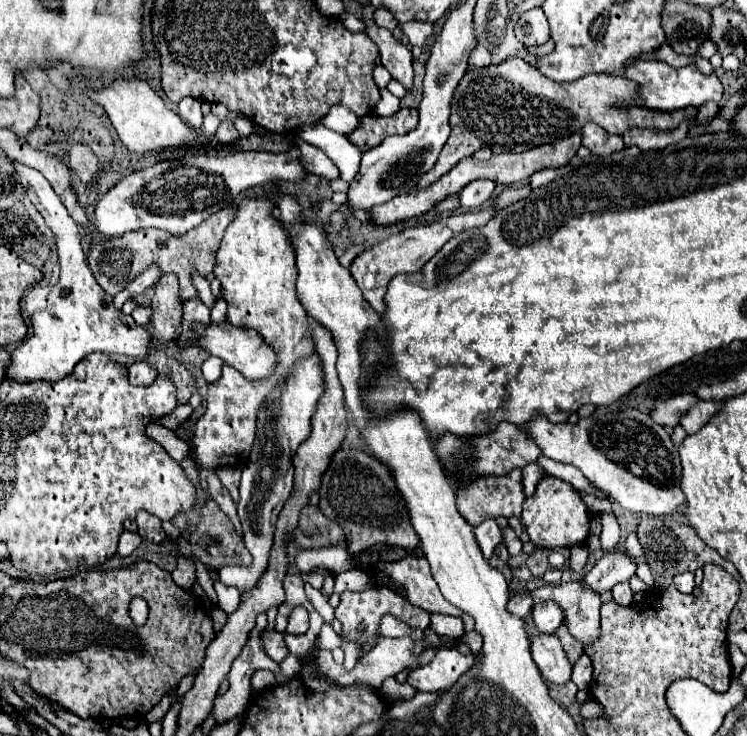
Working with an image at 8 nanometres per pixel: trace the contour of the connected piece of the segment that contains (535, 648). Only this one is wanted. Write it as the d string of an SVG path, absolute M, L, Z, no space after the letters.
M536 633L532 639L532 659L538 665L544 681L564 685L572 675L572 665L562 649L558 635Z

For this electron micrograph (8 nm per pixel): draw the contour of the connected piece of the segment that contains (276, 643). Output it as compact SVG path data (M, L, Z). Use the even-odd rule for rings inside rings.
M266 631L264 633L264 651L276 663L282 663L282 659L286 659L286 655L290 655L290 651L288 651L282 635L278 635L278 631Z

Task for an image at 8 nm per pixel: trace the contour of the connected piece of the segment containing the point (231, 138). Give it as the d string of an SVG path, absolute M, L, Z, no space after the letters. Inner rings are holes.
M222 121L222 125L216 131L217 141L222 144L234 144L239 138L240 135L234 129L234 125L230 121Z

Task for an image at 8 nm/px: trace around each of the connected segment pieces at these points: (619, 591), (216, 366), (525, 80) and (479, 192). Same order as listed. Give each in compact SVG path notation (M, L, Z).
M624 581L624 583L616 583L616 585L612 587L612 597L614 597L614 601L616 601L616 603L626 605L626 603L632 603L634 593L632 593L630 585Z
M208 357L202 365L202 373L204 373L204 379L208 383L216 383L220 377L222 377L222 359L218 357Z
M510 57L498 65L472 69L464 75L458 89L454 91L454 97L450 103L452 131L450 131L450 137L438 157L438 163L434 165L434 169L430 173L426 173L422 177L422 183L416 189L424 189L430 183L438 181L438 177L448 173L458 161L474 155L478 149L484 149L484 147L488 147L492 153L502 153L502 151L522 153L530 147L546 145L546 143L558 141L570 133L578 133L586 121L594 121L610 135L622 135L626 129L632 129L632 127L672 131L684 119L694 119L694 115L696 115L696 111L670 111L670 113L662 115L658 111L642 111L640 107L630 107L630 111L618 111L616 105L622 103L622 99L630 99L630 95L634 95L634 83L630 83L630 79L622 79L622 75L586 75L572 83L556 83L556 81L544 77L536 67L532 67L528 61L524 61L520 57Z
M482 179L482 181L474 181L470 183L468 187L464 187L460 193L458 193L458 199L462 203L462 207L468 207L468 209L474 209L474 207L480 207L484 205L490 195L494 193L494 183L490 183L488 179Z

